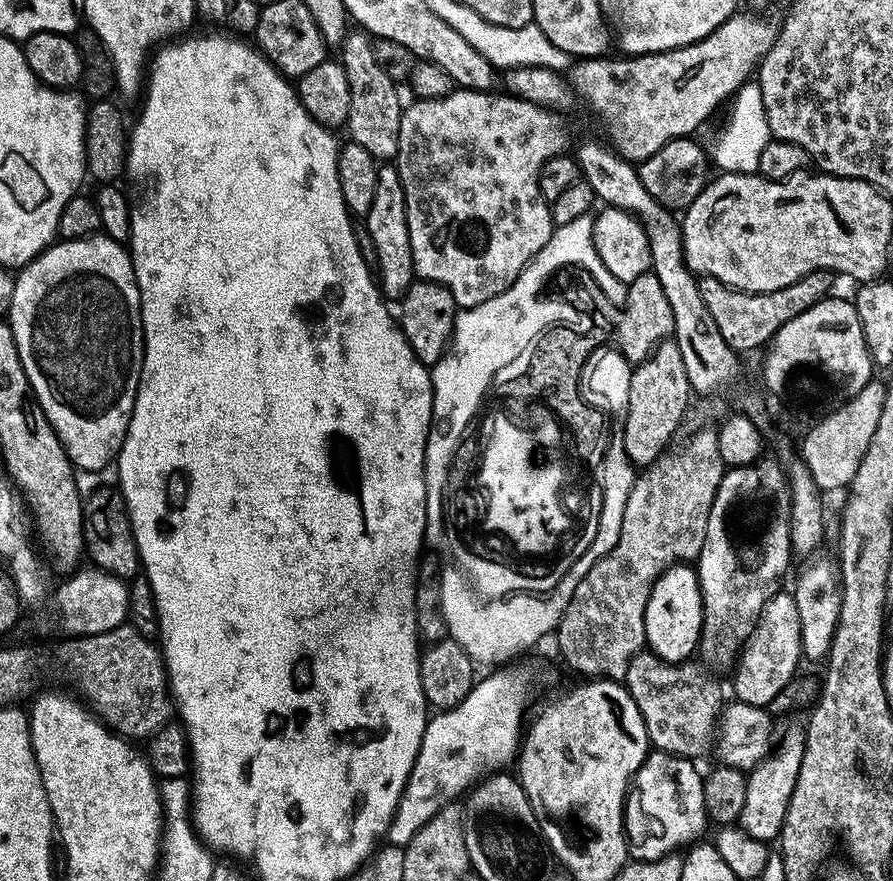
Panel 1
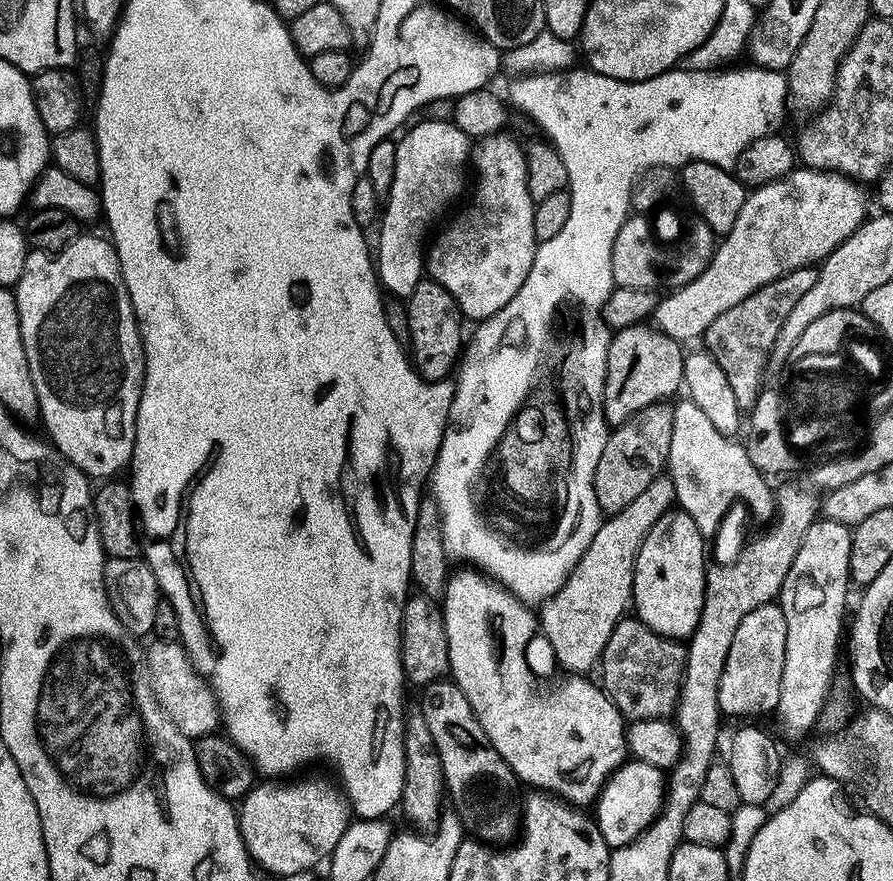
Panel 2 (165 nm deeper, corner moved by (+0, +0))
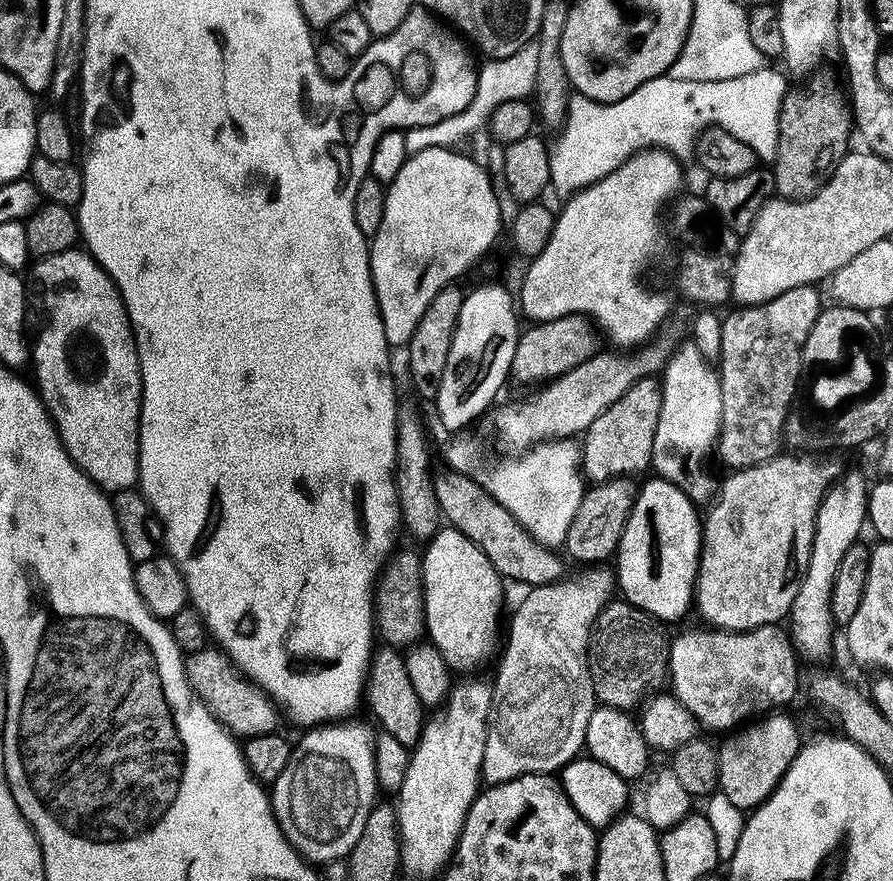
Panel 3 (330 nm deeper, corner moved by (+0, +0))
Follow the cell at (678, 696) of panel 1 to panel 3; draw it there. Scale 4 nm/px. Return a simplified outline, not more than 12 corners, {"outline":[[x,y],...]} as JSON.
{"outline":[[623,598],[588,639],[594,694],[635,709],[665,687],[669,637]]}

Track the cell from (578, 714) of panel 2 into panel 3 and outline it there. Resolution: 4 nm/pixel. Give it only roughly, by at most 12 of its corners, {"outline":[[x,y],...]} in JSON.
{"outline":[[451,526],[427,541],[424,626],[448,667],[497,653],[504,585]]}

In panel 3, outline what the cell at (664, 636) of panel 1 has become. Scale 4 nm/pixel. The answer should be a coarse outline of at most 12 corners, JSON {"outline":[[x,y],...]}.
{"outline":[[639,485],[614,557],[619,595],[660,622],[694,604],[702,516]]}

